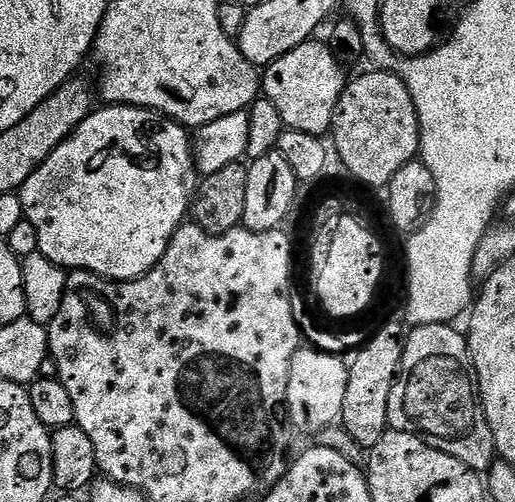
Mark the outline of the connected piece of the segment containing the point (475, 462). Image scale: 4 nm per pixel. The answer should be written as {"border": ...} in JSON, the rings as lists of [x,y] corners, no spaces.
{"border":[[[447,323],[413,327],[401,349],[401,364],[397,380],[393,383],[387,405],[389,426],[394,431],[406,431],[417,435],[431,449],[439,449],[467,465],[478,473],[488,472],[497,455],[497,446],[491,433],[491,425],[481,408],[481,396],[477,390],[477,372],[473,370],[473,359],[469,355],[467,339],[456,331],[456,326]]]}

